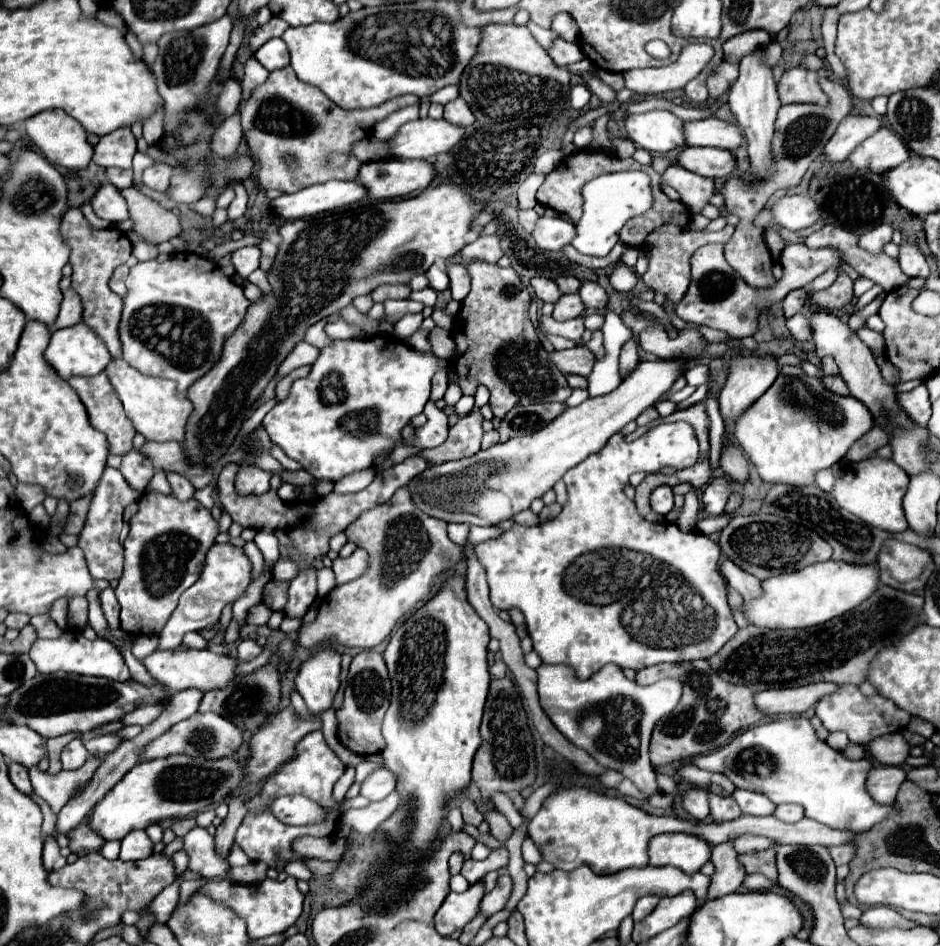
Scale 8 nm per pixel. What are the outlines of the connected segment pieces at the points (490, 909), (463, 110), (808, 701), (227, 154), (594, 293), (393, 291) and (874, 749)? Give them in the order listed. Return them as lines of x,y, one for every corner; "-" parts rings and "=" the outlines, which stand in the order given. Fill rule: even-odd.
502,875
496,883
496,887
484,895
482,903
480,903
480,915
484,917
492,917
494,913
502,911
506,901
508,901
508,895
510,895
510,889
512,889
512,881
508,875
=
456,97
446,105
448,105
448,117
446,117
448,121
452,121
456,125
464,125
464,127
474,121
472,111
468,109
468,105
466,105
466,101
462,97
=
816,683
816,685
804,685
804,687
790,687
790,689
768,689
754,695
754,705
764,715
800,715
806,709
810,709
820,697
834,693
838,685
832,683
=
236,111
232,116
224,120
220,127
214,129
210,139
210,151
218,159
232,159
240,147
243,131
240,123
240,113
=
594,281
582,283
578,293
580,293
586,309
602,309
602,307
608,305
608,293
=
380,285
370,295
374,301
386,301
386,299
406,299
412,293
410,285
=
890,733
884,737
872,739
866,745
866,751
880,765
900,765
910,755
910,747
900,733

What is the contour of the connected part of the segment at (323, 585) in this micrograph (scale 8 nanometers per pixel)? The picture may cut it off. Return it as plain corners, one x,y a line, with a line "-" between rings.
328,567
316,569
316,577
318,577
318,593
320,593
320,597
328,595
330,589
336,585
336,583
334,583
334,573
332,573
332,569
328,569

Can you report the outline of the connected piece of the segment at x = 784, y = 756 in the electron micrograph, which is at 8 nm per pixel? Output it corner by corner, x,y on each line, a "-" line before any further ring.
790,717
746,729
736,735
726,747
698,755
690,761
698,769
724,773
736,787
766,795
776,805
798,803
804,807
808,819
820,821
834,829
868,831
876,823
890,817
890,807
876,803
864,789
864,777
870,769
870,759
850,761
838,751
818,739
814,727
806,717

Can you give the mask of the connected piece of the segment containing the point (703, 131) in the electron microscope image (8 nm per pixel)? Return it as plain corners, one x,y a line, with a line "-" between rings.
716,117
700,119
700,121
684,121
682,127
686,145
702,145
702,147
718,147
736,151
744,139
736,125
720,121

